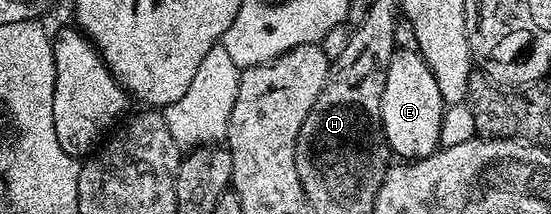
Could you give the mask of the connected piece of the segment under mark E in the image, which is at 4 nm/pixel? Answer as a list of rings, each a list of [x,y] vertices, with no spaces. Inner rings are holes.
[[[400,48],[389,59],[378,124],[381,137],[399,159],[427,157],[440,148],[445,104],[433,71],[418,51]],[[384,137],[384,138],[383,138]]]

